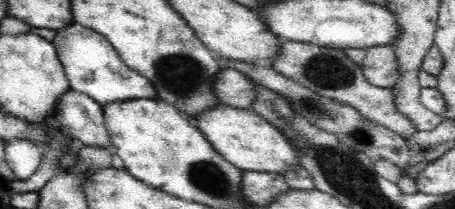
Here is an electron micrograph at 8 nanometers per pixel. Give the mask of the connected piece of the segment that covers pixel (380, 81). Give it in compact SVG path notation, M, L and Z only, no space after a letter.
M391 45L366 48L361 65L365 77L373 86L389 88L399 81L397 55Z

